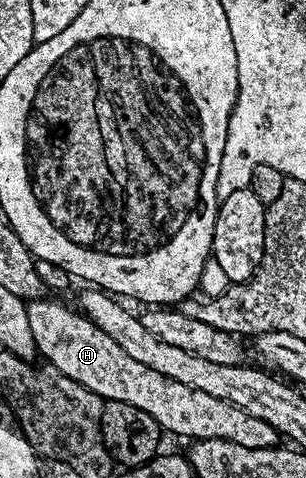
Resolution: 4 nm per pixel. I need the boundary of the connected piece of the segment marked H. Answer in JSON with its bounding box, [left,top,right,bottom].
[27,297,281,449]

